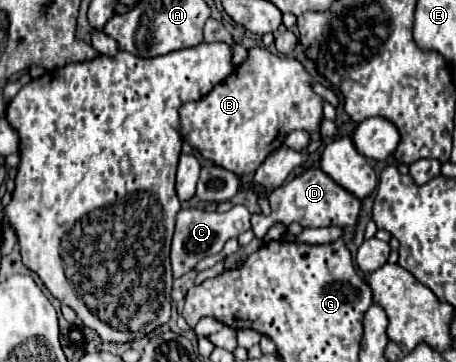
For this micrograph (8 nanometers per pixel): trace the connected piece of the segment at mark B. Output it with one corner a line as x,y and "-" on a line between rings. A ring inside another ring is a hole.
253,46
245,64
239,64
229,78
201,100
179,108
181,138
197,148
205,160
241,176
251,174
271,152
283,146
289,132
299,128
311,134
319,132
323,98
313,92
313,84
313,76
297,58
273,54
265,46

